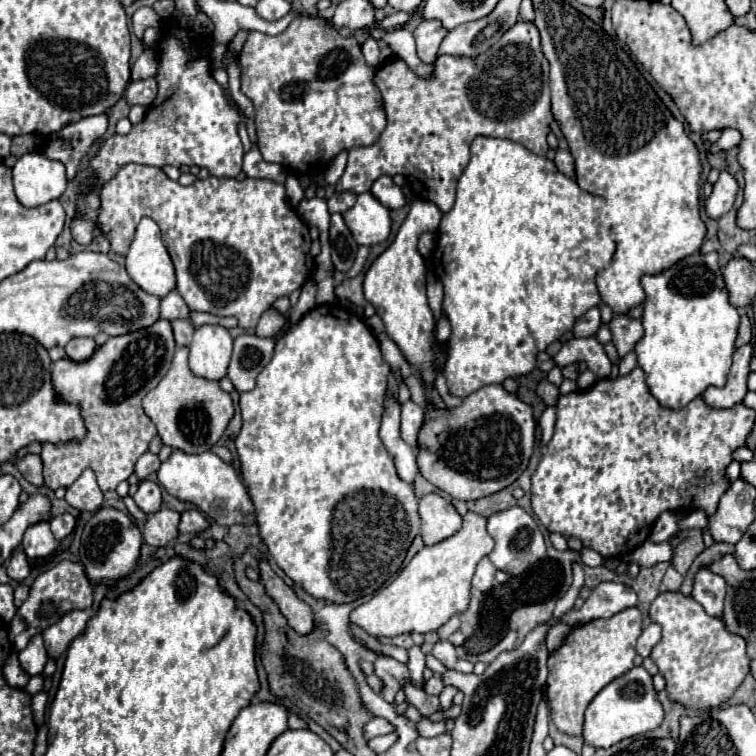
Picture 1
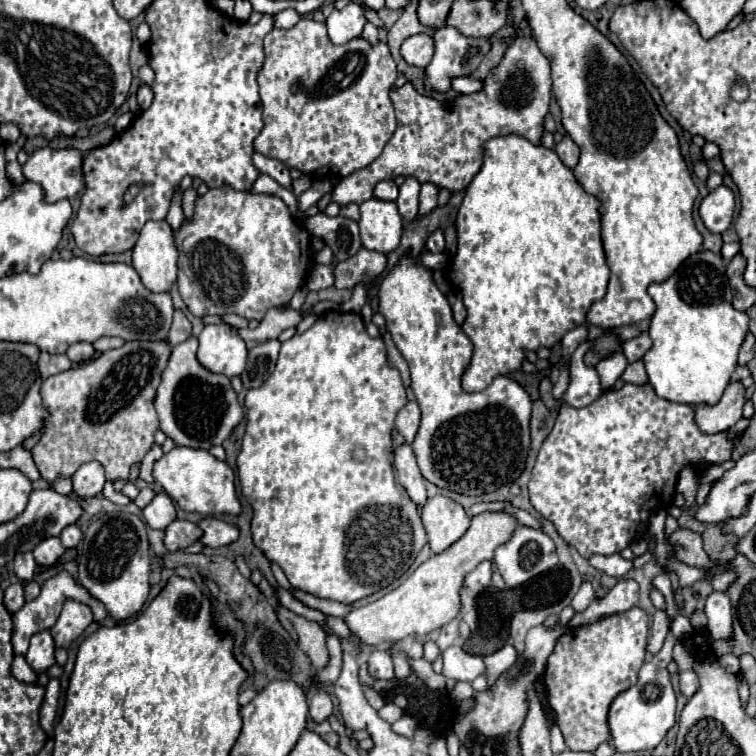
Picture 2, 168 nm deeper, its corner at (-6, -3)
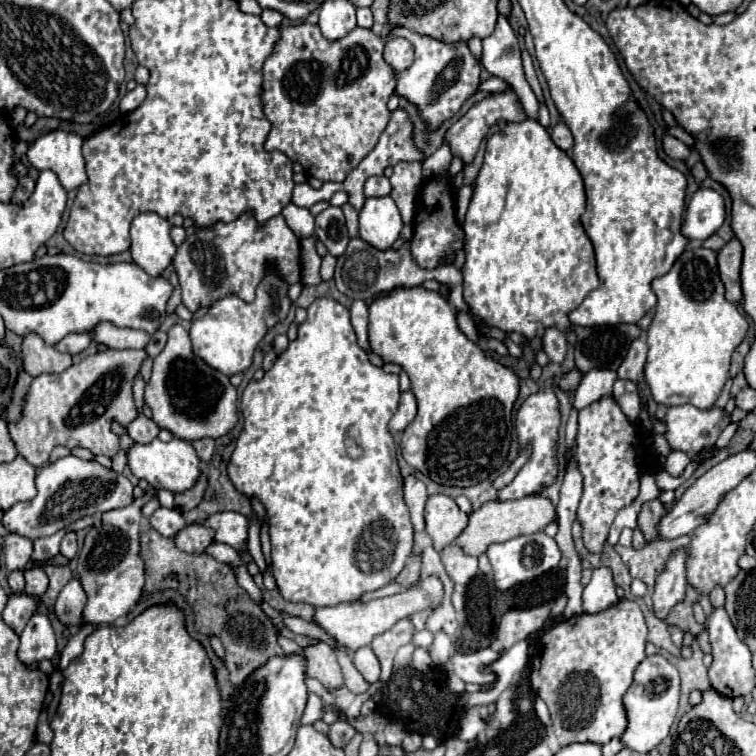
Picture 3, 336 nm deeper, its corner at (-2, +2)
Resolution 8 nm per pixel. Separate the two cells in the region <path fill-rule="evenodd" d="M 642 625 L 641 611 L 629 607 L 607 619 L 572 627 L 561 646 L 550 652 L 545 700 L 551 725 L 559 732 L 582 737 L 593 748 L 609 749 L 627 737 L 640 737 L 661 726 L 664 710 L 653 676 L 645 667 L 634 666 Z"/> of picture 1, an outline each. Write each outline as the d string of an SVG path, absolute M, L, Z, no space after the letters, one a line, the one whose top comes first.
M637 606L619 611L607 619L594 619L571 628L558 649L550 652L545 700L550 710L551 725L559 732L582 737L585 710L593 698L611 681L634 667L638 655L636 643L641 635L642 613Z
M634 666L601 689L584 714L582 739L593 748L609 749L627 737L640 737L653 732L663 722L664 710L653 684L653 676L643 666Z

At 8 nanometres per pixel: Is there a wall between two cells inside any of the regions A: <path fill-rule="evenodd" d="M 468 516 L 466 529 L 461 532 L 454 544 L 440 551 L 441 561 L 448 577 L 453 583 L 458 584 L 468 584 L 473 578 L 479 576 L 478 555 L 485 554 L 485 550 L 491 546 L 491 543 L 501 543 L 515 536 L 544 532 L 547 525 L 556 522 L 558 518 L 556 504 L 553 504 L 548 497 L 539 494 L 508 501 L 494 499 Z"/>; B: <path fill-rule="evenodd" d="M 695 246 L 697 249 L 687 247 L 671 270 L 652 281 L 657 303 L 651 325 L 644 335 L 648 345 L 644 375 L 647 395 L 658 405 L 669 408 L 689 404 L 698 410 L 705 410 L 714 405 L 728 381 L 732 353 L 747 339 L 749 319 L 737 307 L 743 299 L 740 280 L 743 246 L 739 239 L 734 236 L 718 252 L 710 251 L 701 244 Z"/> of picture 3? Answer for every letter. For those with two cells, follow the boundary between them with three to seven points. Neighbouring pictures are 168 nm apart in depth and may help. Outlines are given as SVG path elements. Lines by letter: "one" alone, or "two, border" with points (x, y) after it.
A: two, border (454, 544), (457, 544), (468, 554), (477, 556)
B: two, border (716, 252), (717, 273), (725, 289), (724, 295), (736, 305)

